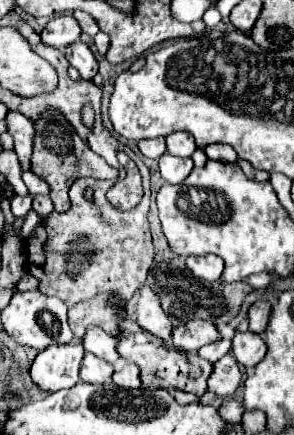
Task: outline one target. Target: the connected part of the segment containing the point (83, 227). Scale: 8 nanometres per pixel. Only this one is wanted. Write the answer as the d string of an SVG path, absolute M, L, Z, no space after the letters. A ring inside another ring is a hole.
M136 159L136 165L142 173L144 183L144 199L138 203L138 207L134 207L132 211L114 209L106 199L110 181L102 179L74 181L69 190L70 211L52 213L44 221L44 225L38 225L36 229L34 239L38 241L38 245L44 247L44 257L40 259L42 271L32 271L32 241L28 243L28 273L32 273L40 281L38 289L44 295L54 295L66 303L68 325L78 339L84 335L88 325L98 325L106 333L118 337L118 315L114 309L110 309L108 295L118 293L118 297L124 303L128 303L132 293L144 283L148 269L152 265L154 247L146 221L150 203L150 171L140 159ZM86 187L94 189L94 205L90 205L82 197L82 191ZM100 215L104 215L108 227L100 219Z

